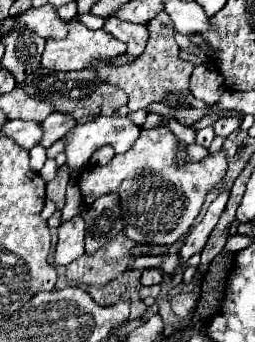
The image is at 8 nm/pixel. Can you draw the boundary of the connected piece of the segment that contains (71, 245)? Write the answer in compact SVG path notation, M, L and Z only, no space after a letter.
M75 215L69 221L63 221L59 225L59 243L55 249L55 263L69 265L79 255L83 255L85 253L83 237L85 237L85 225L81 215Z

